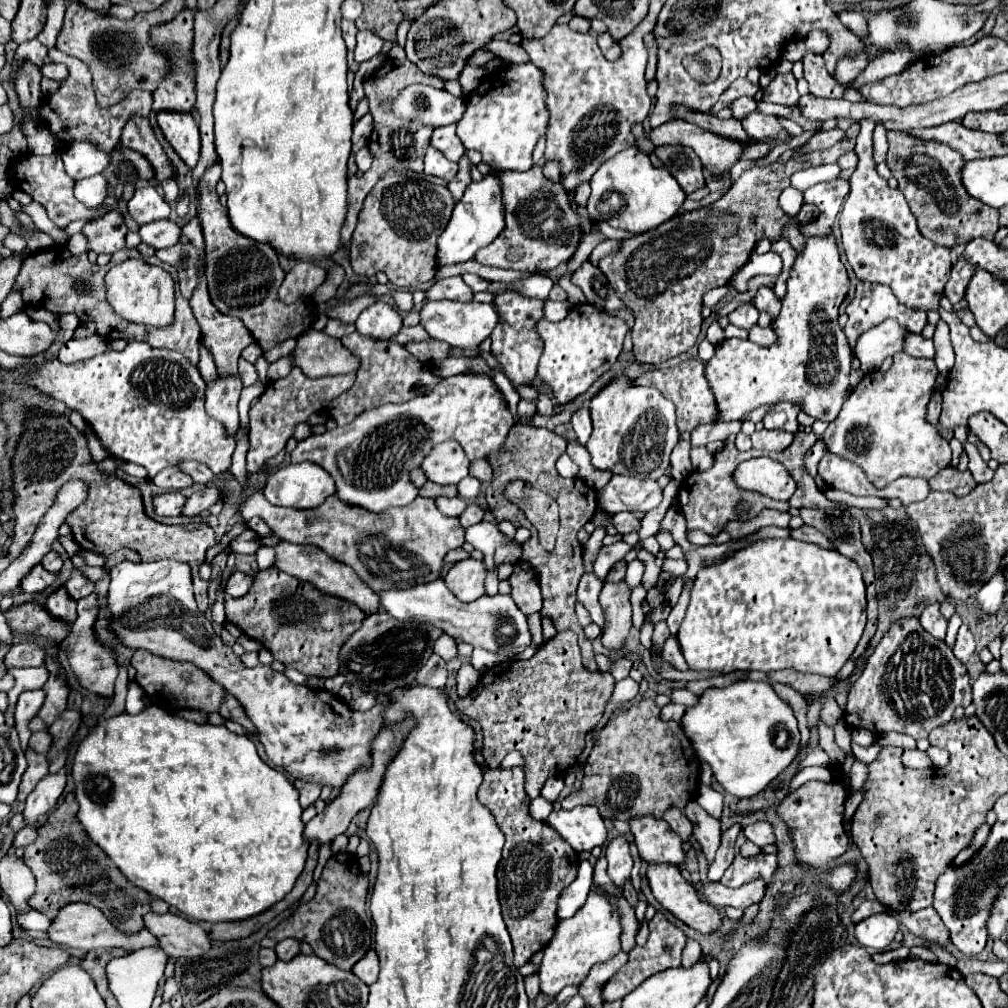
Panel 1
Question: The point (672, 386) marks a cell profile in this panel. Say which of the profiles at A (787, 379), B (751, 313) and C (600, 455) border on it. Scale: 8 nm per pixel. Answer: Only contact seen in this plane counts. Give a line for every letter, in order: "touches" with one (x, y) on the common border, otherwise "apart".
A: touches (711, 392)
B: apart
C: touches (665, 398)

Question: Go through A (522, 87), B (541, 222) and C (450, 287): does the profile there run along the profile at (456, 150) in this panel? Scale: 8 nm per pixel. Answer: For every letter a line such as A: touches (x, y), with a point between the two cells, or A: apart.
A: touches (459, 137)
B: apart
C: apart

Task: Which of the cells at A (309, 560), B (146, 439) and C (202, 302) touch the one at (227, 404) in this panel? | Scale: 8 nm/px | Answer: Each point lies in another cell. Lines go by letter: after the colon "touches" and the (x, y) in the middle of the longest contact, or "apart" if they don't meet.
A: apart
B: touches (212, 416)
C: touches (227, 373)

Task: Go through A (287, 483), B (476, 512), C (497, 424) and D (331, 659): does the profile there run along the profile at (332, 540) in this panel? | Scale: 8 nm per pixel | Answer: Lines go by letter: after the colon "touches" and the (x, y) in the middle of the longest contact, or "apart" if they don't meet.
A: touches (293, 507)
B: touches (461, 523)
C: touches (370, 510)
D: apart

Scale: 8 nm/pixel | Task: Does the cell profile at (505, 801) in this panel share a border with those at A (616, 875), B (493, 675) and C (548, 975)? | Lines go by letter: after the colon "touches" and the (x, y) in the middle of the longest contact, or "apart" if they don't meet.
A: apart
B: touches (523, 784)
C: touches (553, 935)

